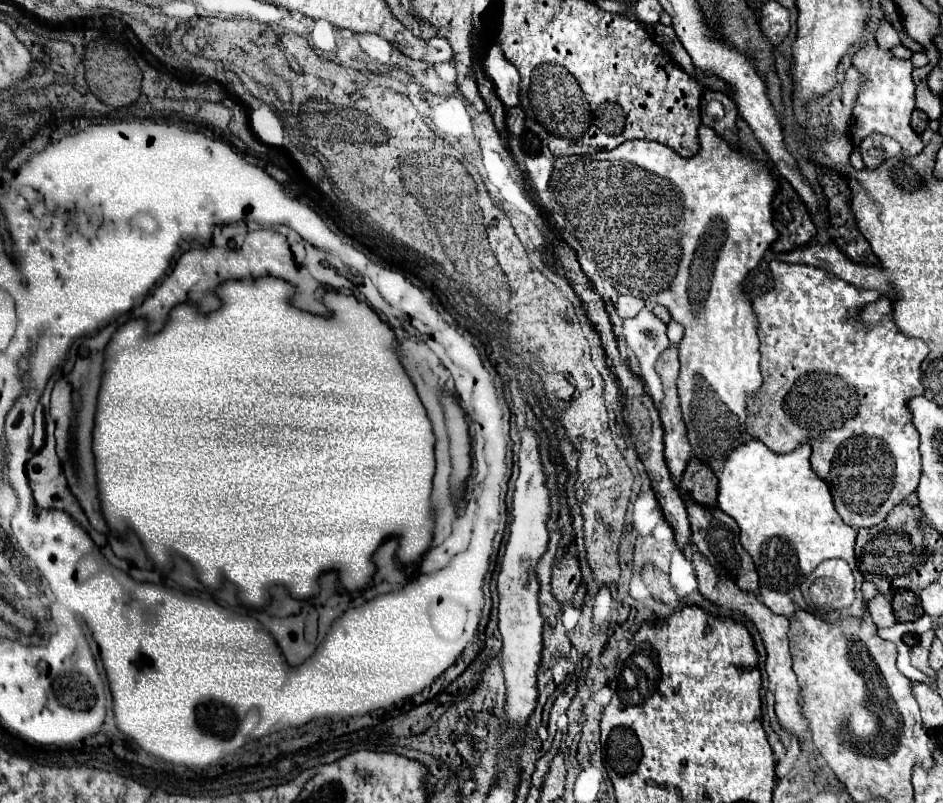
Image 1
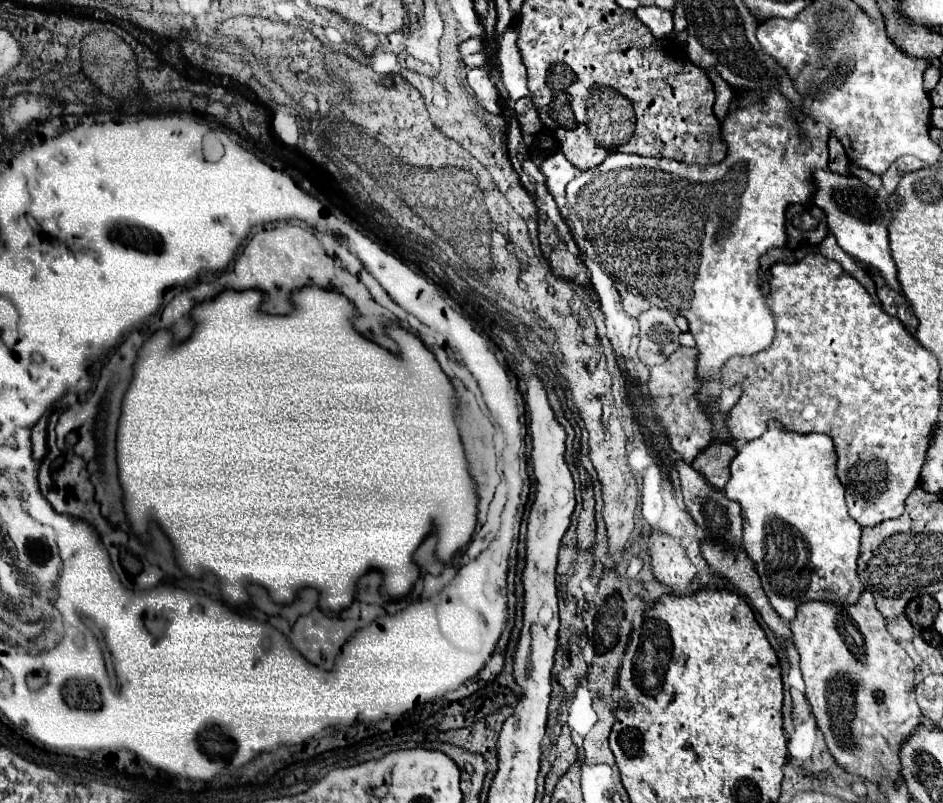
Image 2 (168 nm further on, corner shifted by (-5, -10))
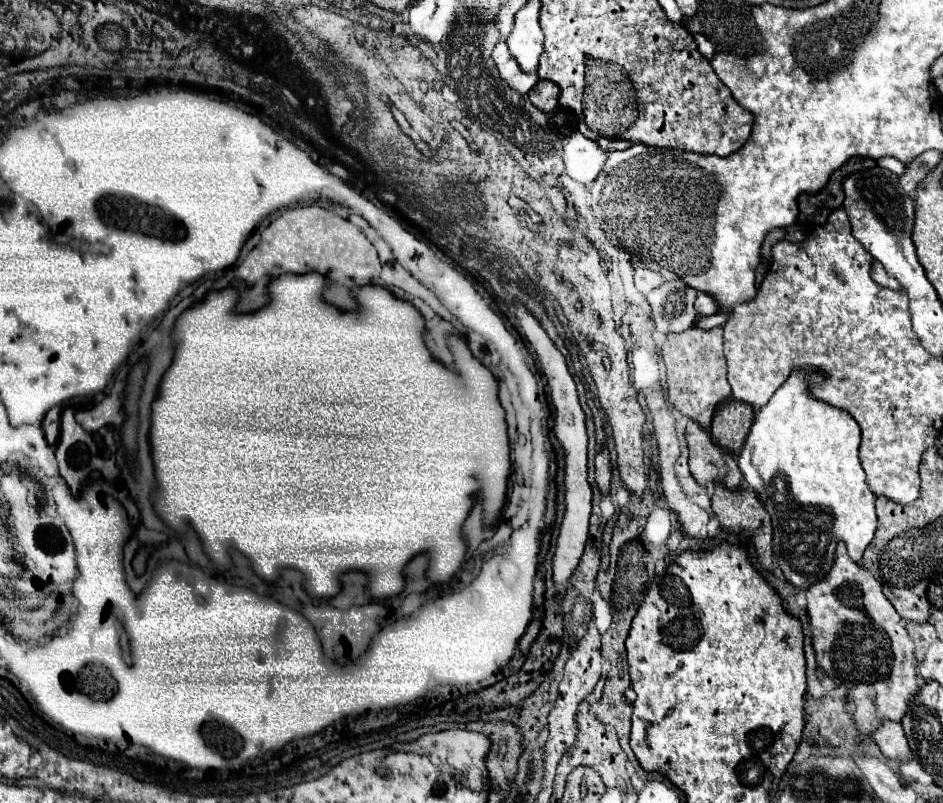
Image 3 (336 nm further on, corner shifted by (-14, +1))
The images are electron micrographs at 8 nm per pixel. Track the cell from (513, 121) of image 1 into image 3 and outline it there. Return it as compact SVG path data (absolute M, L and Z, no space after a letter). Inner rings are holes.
M542 79L542 81L538 81L538 85L534 85L534 89L528 93L528 97L538 109L550 113L558 105L560 89L558 89L556 83Z

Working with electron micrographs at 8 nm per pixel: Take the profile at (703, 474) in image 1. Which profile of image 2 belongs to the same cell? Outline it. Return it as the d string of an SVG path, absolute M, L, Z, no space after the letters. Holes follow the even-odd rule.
M713 442L693 460L691 466L707 480L707 484L711 484L717 490L723 490L729 482L729 464L733 456L735 450L731 448L731 444Z

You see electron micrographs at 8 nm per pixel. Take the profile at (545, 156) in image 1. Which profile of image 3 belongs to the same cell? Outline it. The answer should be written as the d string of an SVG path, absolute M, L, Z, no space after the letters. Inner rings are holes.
M576 133L564 147L564 163L568 175L584 183L586 187L590 187L596 181L606 159L608 151L604 151L596 141L582 133Z

